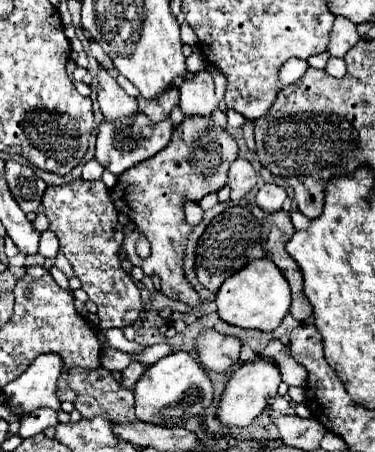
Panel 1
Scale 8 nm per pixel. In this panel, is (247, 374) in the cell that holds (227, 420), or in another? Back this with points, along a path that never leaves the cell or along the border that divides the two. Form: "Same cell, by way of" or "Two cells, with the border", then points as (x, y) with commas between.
Same cell, by way of (246, 397)

